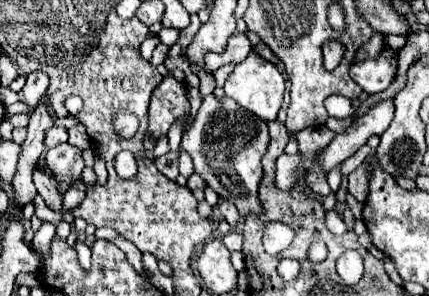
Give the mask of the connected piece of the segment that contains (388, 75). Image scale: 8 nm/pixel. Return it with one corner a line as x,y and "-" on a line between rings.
384,49
376,59
364,59
354,63
350,75
362,87
364,93
374,95
390,87
390,83
396,77
396,67
398,67
398,51

